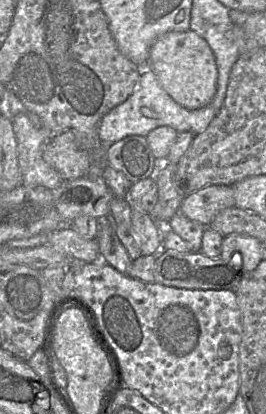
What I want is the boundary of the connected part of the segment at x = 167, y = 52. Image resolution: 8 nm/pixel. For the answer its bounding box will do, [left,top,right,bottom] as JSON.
[146,31,218,110]

